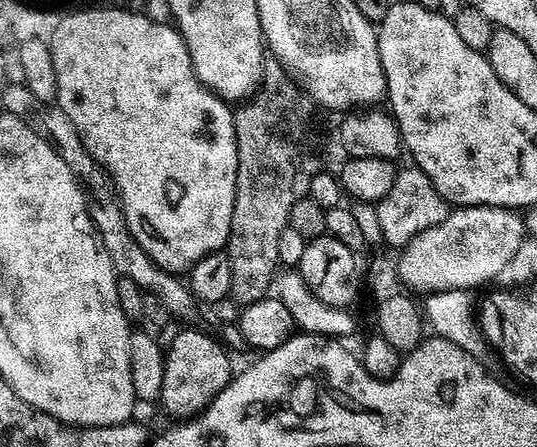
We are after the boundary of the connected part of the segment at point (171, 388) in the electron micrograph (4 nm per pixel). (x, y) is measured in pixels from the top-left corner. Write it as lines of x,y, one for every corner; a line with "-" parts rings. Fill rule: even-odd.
183,328
165,348
165,382
161,382
158,403
171,418
198,416
221,390
230,382
233,375
232,357
228,349
218,339
207,332
195,328
-
216,340
216,341
215,341
-
228,356
228,357
227,357

